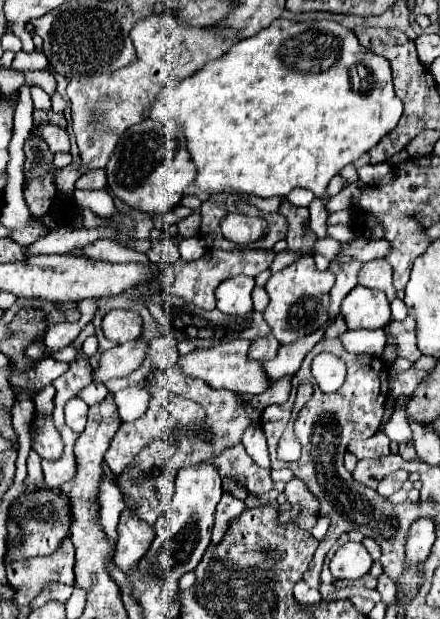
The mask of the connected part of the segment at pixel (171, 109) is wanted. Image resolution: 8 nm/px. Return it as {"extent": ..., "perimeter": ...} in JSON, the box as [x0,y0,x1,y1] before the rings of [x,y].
{"extent":[147,19,403,204],"perimeter":[[[275,19],[269,27],[261,29],[257,35],[235,43],[225,55],[205,63],[197,73],[193,73],[185,81],[177,83],[171,89],[161,89],[161,93],[157,93],[155,101],[147,109],[147,119],[157,121],[157,123],[167,123],[167,121],[177,123],[177,127],[185,135],[191,161],[197,167],[197,177],[193,183],[203,193],[233,193],[233,195],[253,195],[253,197],[269,199],[269,197],[287,197],[295,187],[303,187],[319,195],[327,204],[329,201],[326,197],[327,183],[331,181],[331,177],[335,177],[345,165],[349,165],[351,161],[367,153],[371,147],[375,147],[383,135],[393,131],[401,113],[403,113],[403,103],[393,91],[389,61],[363,49],[357,37],[353,35],[353,31],[345,29],[343,25],[335,21],[293,23],[287,19]]]}

